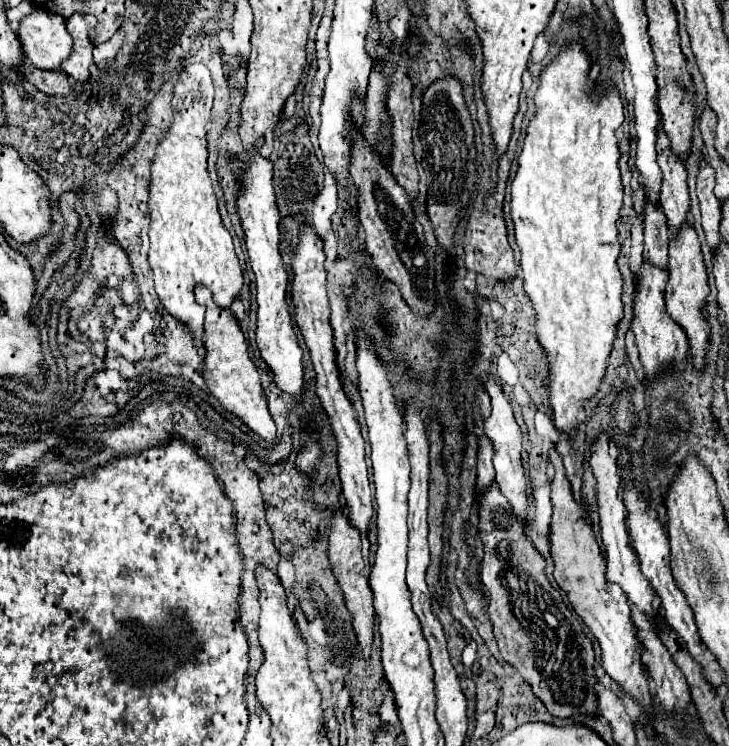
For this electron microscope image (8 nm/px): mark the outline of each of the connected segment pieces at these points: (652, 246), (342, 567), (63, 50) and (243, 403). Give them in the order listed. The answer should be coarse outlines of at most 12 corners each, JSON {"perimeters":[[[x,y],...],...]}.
{"perimeters":[[[645,208],[645,262],[667,270],[669,228],[663,210]],[[343,510],[329,532],[329,560],[345,594],[363,658],[371,662],[375,608],[361,538]],[[37,8],[17,36],[25,64],[57,72],[73,52],[61,14]],[[205,286],[207,388],[267,444],[277,440],[259,372],[231,310]]]}

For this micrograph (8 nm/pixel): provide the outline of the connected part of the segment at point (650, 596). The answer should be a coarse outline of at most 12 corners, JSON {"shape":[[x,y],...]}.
{"shape":[[597,434],[589,466],[597,480],[607,578],[629,604],[655,616],[661,598],[641,574],[625,526],[609,436]]}

